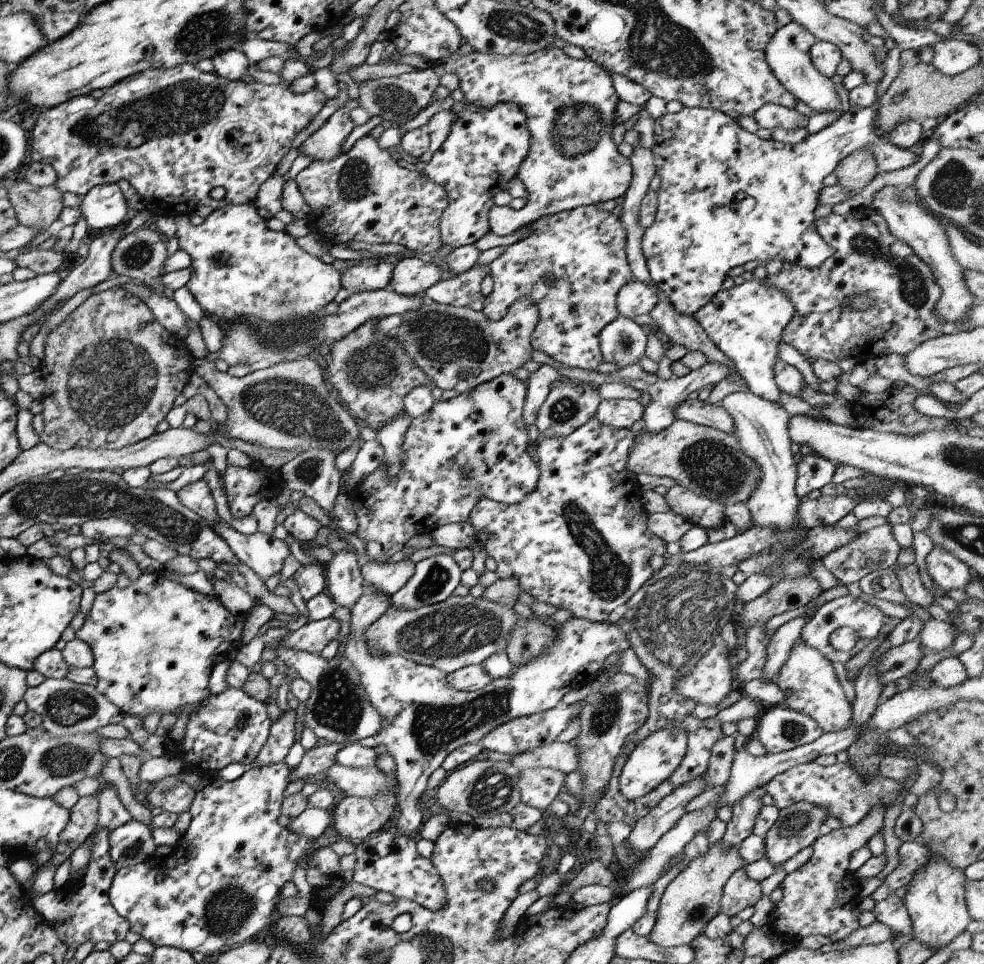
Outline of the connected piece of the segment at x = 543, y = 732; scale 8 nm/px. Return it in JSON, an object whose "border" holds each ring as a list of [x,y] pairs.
{"border":[[[584,700],[569,705],[557,704],[557,706],[545,712],[532,714],[531,716],[517,717],[495,728],[489,729],[479,740],[483,751],[495,750],[503,754],[514,755],[537,747],[544,747],[556,740],[557,735],[568,725],[573,716],[579,716],[584,705]]]}

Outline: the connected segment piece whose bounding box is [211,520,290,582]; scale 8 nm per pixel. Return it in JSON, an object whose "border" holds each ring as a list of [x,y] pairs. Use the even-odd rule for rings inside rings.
{"border":[[[223,520],[213,523],[211,528],[229,550],[263,582],[269,576],[279,573],[283,559],[290,554],[285,543],[270,534],[256,530],[250,535],[244,535]]]}

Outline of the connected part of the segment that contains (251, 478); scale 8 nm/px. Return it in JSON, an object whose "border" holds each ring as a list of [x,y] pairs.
{"border":[[[251,458],[245,467],[233,466],[227,462],[220,478],[229,518],[247,516],[258,502],[278,497],[277,492],[285,489],[278,468],[263,466]]]}

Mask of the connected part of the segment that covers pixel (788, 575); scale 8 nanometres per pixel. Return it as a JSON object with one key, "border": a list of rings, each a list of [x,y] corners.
{"border":[[[749,390],[729,393],[717,404],[721,405],[731,415],[734,426],[731,434],[735,435],[735,438],[739,441],[740,449],[759,465],[762,472],[755,490],[744,502],[750,514],[751,526],[773,525],[780,538],[769,548],[780,554],[780,564],[759,573],[771,575],[774,578],[774,584],[779,579],[794,579],[795,577],[809,575],[805,571],[805,567],[813,561],[801,561],[788,552],[788,548],[792,547],[797,539],[805,535],[805,531],[793,533],[790,530],[800,502],[794,494],[796,462],[786,429],[787,413],[785,413],[780,403],[765,400]]]}

